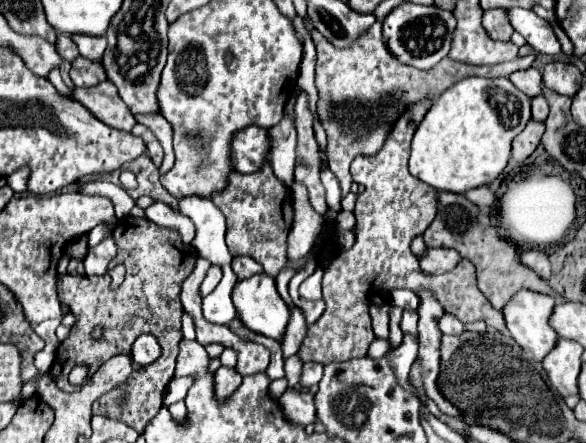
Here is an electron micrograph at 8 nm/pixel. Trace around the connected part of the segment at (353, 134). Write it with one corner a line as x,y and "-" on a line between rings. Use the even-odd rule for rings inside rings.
312,28
312,40
318,52
316,62
316,90
318,90
318,120
326,130
328,136
328,166
330,172
336,174
342,196
350,192
352,186
352,174
350,164
356,156
374,156
382,150
384,142
388,140
392,126
396,120
408,110
408,106
432,100
444,92
444,88
450,88
456,80
468,78
468,76
484,76
484,78
496,78
496,76
510,76
516,70
526,70
532,66
536,52
502,62
496,66
466,66
460,62
452,62
448,58
440,60
430,70
416,70
400,64
390,52
384,48
382,32
380,28
370,28
362,38
360,44
354,44
354,48
338,50
320,36
316,28

